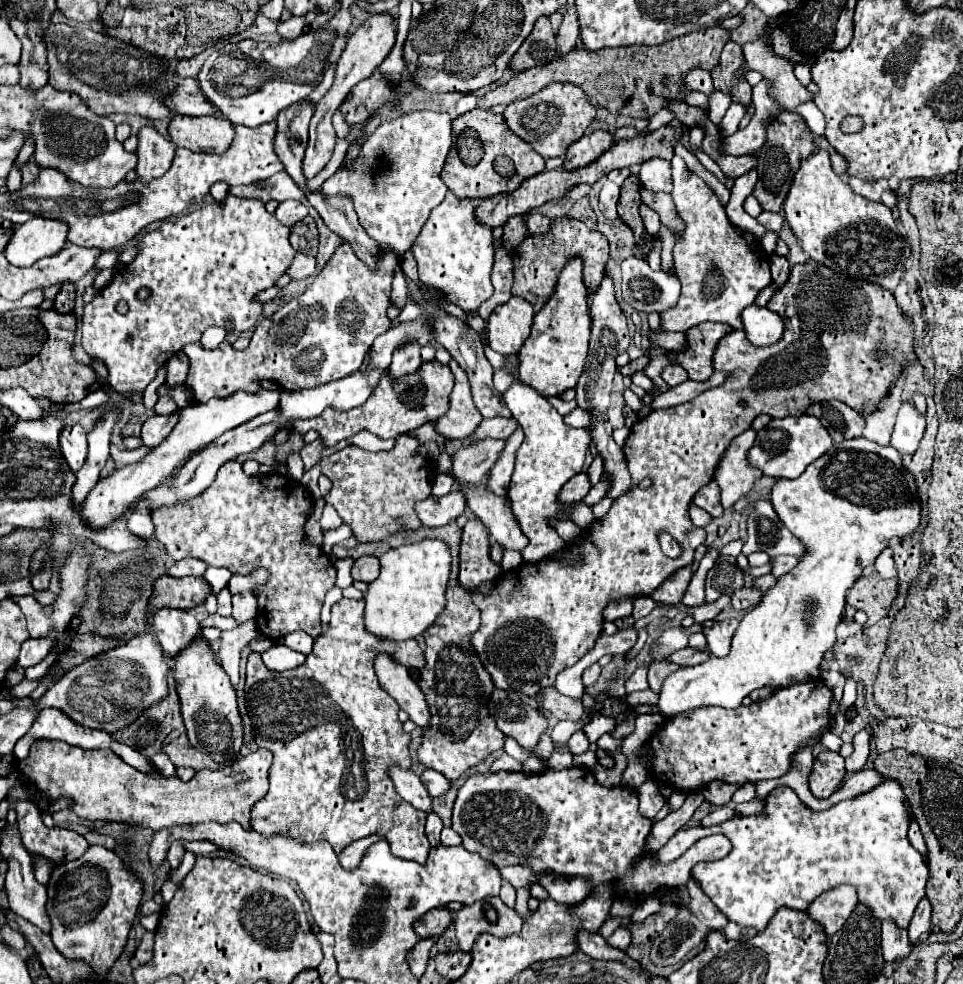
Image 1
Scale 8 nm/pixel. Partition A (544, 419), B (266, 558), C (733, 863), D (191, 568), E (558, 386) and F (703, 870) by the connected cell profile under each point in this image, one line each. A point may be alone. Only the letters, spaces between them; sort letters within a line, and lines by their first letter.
A
B
C F
D
E

